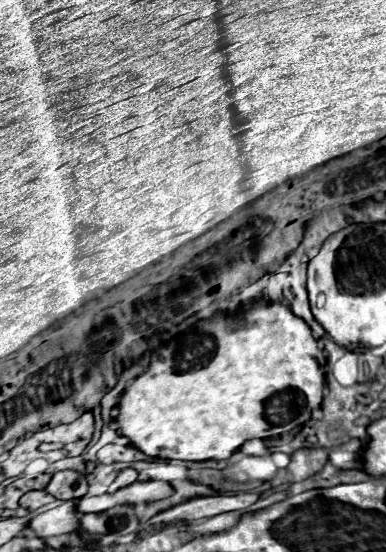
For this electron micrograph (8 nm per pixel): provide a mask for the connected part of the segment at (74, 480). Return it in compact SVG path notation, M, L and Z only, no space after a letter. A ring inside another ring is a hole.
M62 470L52 476L52 480L46 486L46 492L58 500L82 498L88 492L88 482L82 474L78 474L74 470Z

